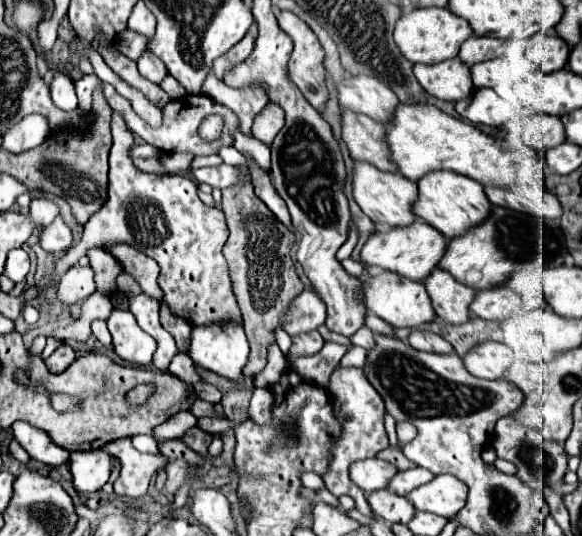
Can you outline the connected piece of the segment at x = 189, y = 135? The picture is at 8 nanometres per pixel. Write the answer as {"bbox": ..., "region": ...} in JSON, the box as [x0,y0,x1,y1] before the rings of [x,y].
{"bbox":[75,74,239,156],"region":[[[91,74],[91,76],[81,76],[79,80],[75,80],[75,90],[77,90],[77,96],[79,96],[79,108],[85,110],[85,112],[91,110],[93,92],[95,92],[95,90],[101,90],[103,96],[107,98],[109,106],[111,106],[117,114],[123,116],[127,128],[129,128],[131,132],[139,134],[147,144],[151,144],[151,146],[155,146],[157,150],[163,150],[163,152],[193,152],[195,156],[215,154],[217,148],[223,146],[225,142],[219,142],[219,140],[207,142],[207,140],[203,140],[203,138],[199,136],[199,126],[201,126],[201,122],[205,120],[205,116],[211,116],[211,114],[219,114],[219,116],[225,120],[221,138],[225,138],[225,132],[229,132],[229,136],[231,136],[231,130],[233,130],[233,128],[239,128],[239,120],[237,120],[237,116],[235,116],[229,108],[225,108],[223,104],[219,104],[219,102],[215,102],[215,100],[211,100],[209,96],[203,96],[203,94],[191,94],[191,96],[183,96],[183,98],[177,98],[177,100],[167,102],[167,104],[163,106],[163,124],[157,126],[157,128],[153,128],[153,126],[149,126],[149,124],[131,108],[131,102],[129,102],[127,98],[119,96],[117,90],[115,90],[111,84],[99,80],[99,78],[93,76],[93,74]]]}

